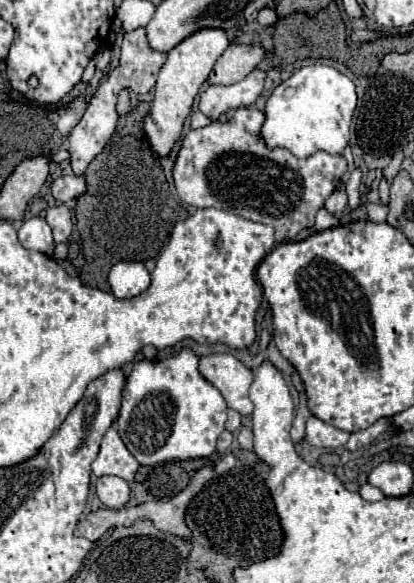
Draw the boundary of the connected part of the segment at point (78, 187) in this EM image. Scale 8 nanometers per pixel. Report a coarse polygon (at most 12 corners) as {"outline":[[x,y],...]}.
{"outline":[[61,176],[51,184],[57,202],[85,194],[83,176]]}

